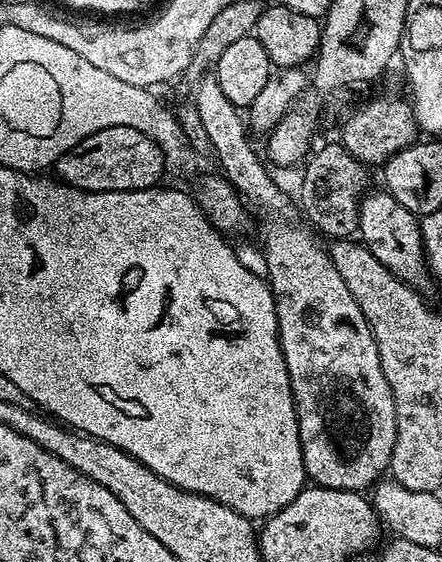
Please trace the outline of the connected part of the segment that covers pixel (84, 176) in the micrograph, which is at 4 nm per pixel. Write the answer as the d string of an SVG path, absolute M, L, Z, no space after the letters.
M104 127L104 131L96 131L96 135L88 135L76 147L72 147L52 166L57 180L63 185L71 185L73 189L83 189L89 193L111 193L120 191L121 193L131 193L137 189L153 189L159 184L162 172L168 169L166 154L144 131L136 131L136 127Z

